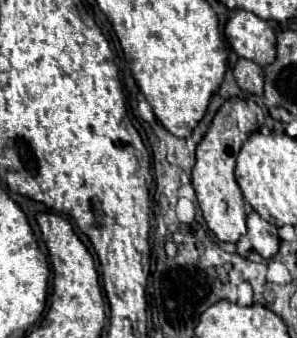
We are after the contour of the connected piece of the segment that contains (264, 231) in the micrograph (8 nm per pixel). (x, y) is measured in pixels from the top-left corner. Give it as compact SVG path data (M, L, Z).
M256 211L248 215L248 239L264 259L272 259L280 249L280 237L278 229L264 221Z

